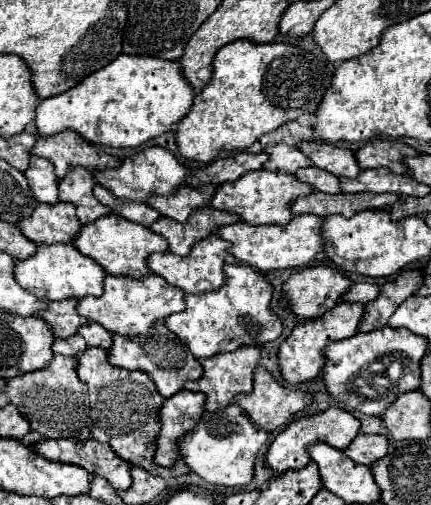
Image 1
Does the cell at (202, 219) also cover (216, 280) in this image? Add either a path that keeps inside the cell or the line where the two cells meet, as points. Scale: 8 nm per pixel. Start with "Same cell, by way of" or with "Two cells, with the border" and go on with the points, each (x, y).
Two cells, with the border (168, 252), (179, 256), (189, 255), (190, 249), (197, 242), (202, 242), (202, 239), (207, 239), (210, 235), (217, 234)

